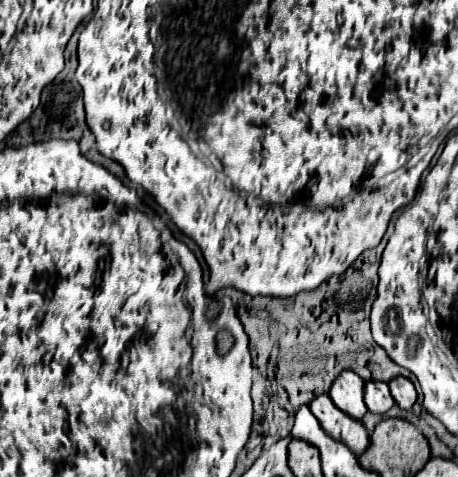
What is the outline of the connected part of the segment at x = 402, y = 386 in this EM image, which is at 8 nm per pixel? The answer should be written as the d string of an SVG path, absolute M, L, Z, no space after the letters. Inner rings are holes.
M396 377L388 383L388 387L390 387L390 393L400 409L412 409L412 405L416 403L416 389L408 379Z

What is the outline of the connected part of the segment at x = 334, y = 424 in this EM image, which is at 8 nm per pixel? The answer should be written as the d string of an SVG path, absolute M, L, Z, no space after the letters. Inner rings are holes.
M320 395L310 403L310 411L314 413L314 417L320 421L322 429L342 441L344 445L348 445L348 449L356 455L362 455L370 443L368 439L368 431L364 429L364 425L352 417L348 417L346 413L342 413L328 395Z

